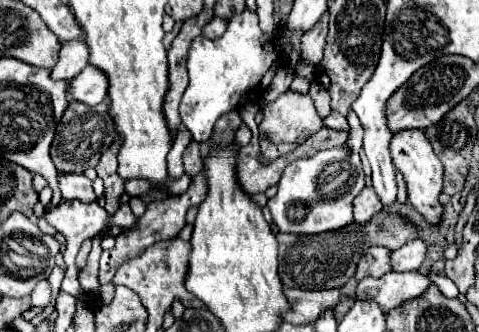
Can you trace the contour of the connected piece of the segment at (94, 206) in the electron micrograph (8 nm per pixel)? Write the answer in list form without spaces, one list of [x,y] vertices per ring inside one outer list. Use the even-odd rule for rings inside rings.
[[[67,200],[55,206],[53,210],[45,212],[43,216],[59,234],[63,234],[67,242],[67,250],[63,254],[67,272],[61,284],[61,290],[73,296],[81,296],[83,290],[79,286],[77,274],[79,270],[75,268],[75,256],[81,248],[81,242],[85,238],[93,238],[109,220],[107,212],[97,204],[97,202],[81,202],[81,200]]]

